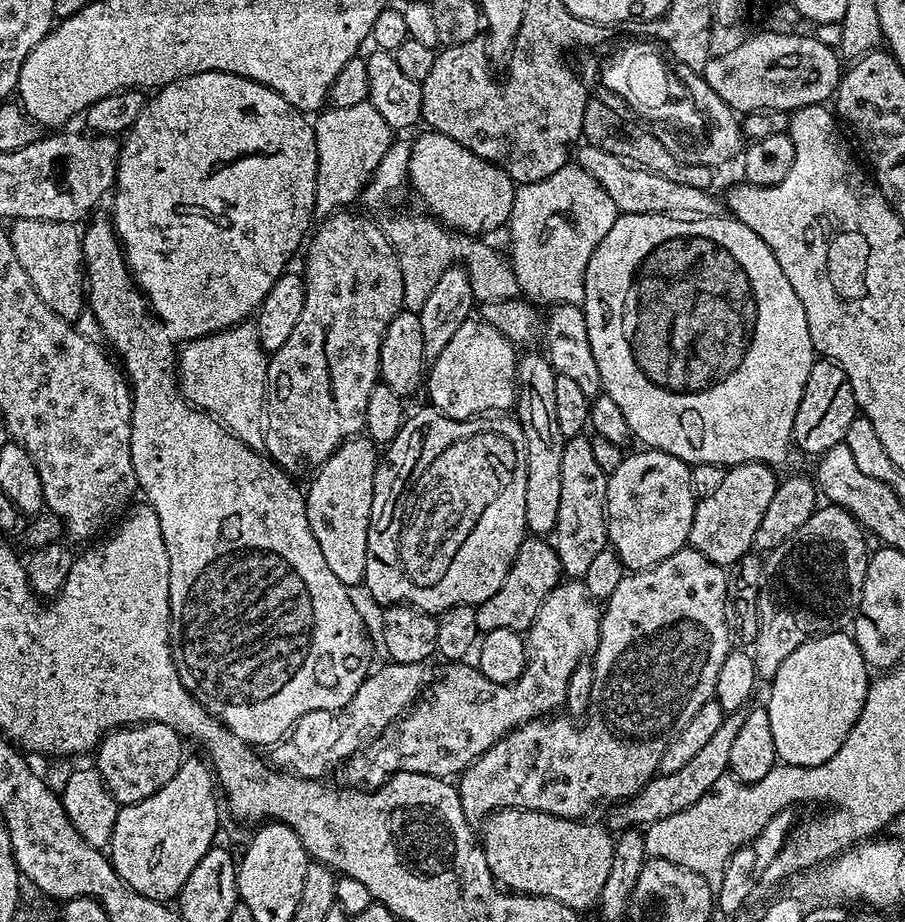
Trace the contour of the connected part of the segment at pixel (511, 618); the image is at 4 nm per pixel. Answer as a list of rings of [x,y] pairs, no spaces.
[[[535,534],[529,535],[521,542],[518,554],[512,559],[510,570],[498,590],[490,594],[490,598],[475,605],[481,633],[501,630],[502,627],[526,630],[536,619],[536,612],[544,599],[556,589],[561,580],[560,559],[555,547],[547,539]]]

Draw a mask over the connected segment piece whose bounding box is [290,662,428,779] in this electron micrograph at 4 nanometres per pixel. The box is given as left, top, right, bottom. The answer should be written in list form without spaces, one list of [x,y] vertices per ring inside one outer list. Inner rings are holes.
[[[386,662],[378,670],[373,669],[365,677],[362,686],[358,688],[354,698],[350,700],[346,707],[335,712],[314,710],[307,711],[306,714],[296,720],[295,726],[290,733],[290,741],[296,753],[290,760],[291,767],[299,776],[308,779],[321,779],[323,775],[334,764],[339,765],[345,760],[357,755],[356,752],[364,745],[371,745],[374,741],[383,736],[385,729],[392,723],[395,723],[402,715],[405,715],[421,697],[423,690],[428,682],[426,678],[426,668],[424,664],[418,663],[394,663]]]

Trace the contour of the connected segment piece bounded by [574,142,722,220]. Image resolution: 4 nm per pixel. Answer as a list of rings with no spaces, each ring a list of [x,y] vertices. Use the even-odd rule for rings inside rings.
[[[581,143],[575,149],[574,160],[606,190],[620,214],[662,214],[679,220],[721,215],[721,197],[719,200],[718,197],[711,196],[711,191],[698,186],[682,186],[682,182],[673,182],[670,178],[662,178],[662,174],[654,174],[650,170],[629,164],[626,160],[619,160],[614,154],[606,154],[606,150],[593,144]]]

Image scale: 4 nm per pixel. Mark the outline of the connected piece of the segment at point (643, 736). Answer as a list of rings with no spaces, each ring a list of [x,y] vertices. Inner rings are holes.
[[[685,546],[670,558],[658,562],[652,568],[641,572],[629,571],[621,579],[610,594],[602,608],[600,617],[600,641],[596,643],[594,661],[596,660],[596,673],[590,676],[592,695],[590,697],[590,711],[583,717],[581,724],[575,724],[573,717],[560,716],[561,714],[548,714],[543,718],[531,718],[512,732],[508,732],[490,750],[486,750],[458,776],[458,791],[462,814],[466,814],[468,823],[473,826],[483,825],[484,821],[501,808],[525,808],[535,812],[549,812],[552,816],[561,816],[567,820],[578,820],[587,817],[587,812],[592,812],[596,804],[605,802],[625,801],[631,796],[636,796],[660,772],[662,754],[666,754],[668,744],[677,732],[683,730],[694,714],[706,706],[706,702],[714,699],[718,686],[718,670],[722,670],[722,662],[726,662],[730,651],[730,609],[728,606],[728,574],[721,565],[710,562],[710,558],[701,556],[696,548]]]

